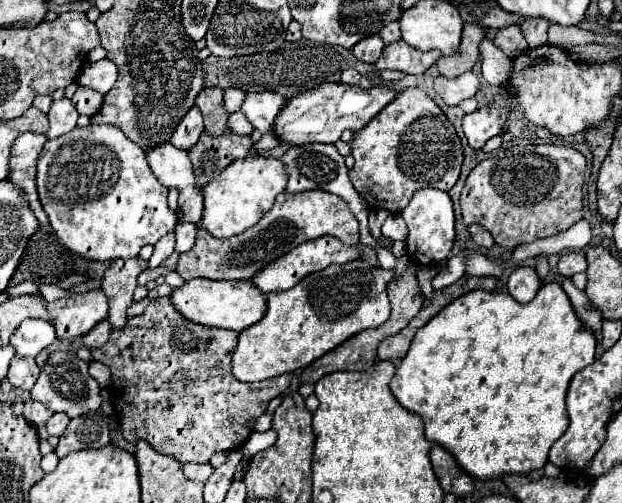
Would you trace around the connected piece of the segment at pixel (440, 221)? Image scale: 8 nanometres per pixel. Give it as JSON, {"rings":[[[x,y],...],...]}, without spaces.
{"rings":[[[420,189],[410,199],[408,207],[402,211],[402,217],[408,225],[406,249],[412,261],[420,265],[436,265],[446,259],[454,245],[454,209],[448,193],[440,189]]]}

